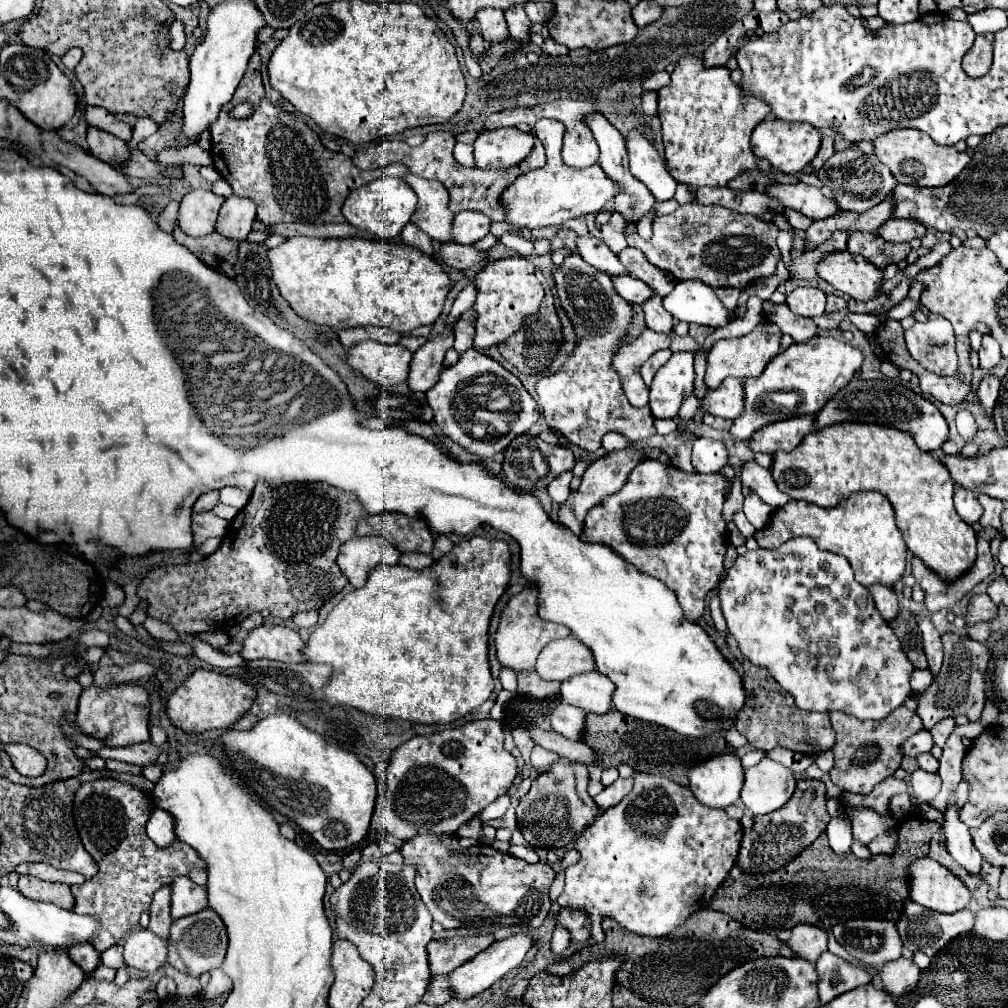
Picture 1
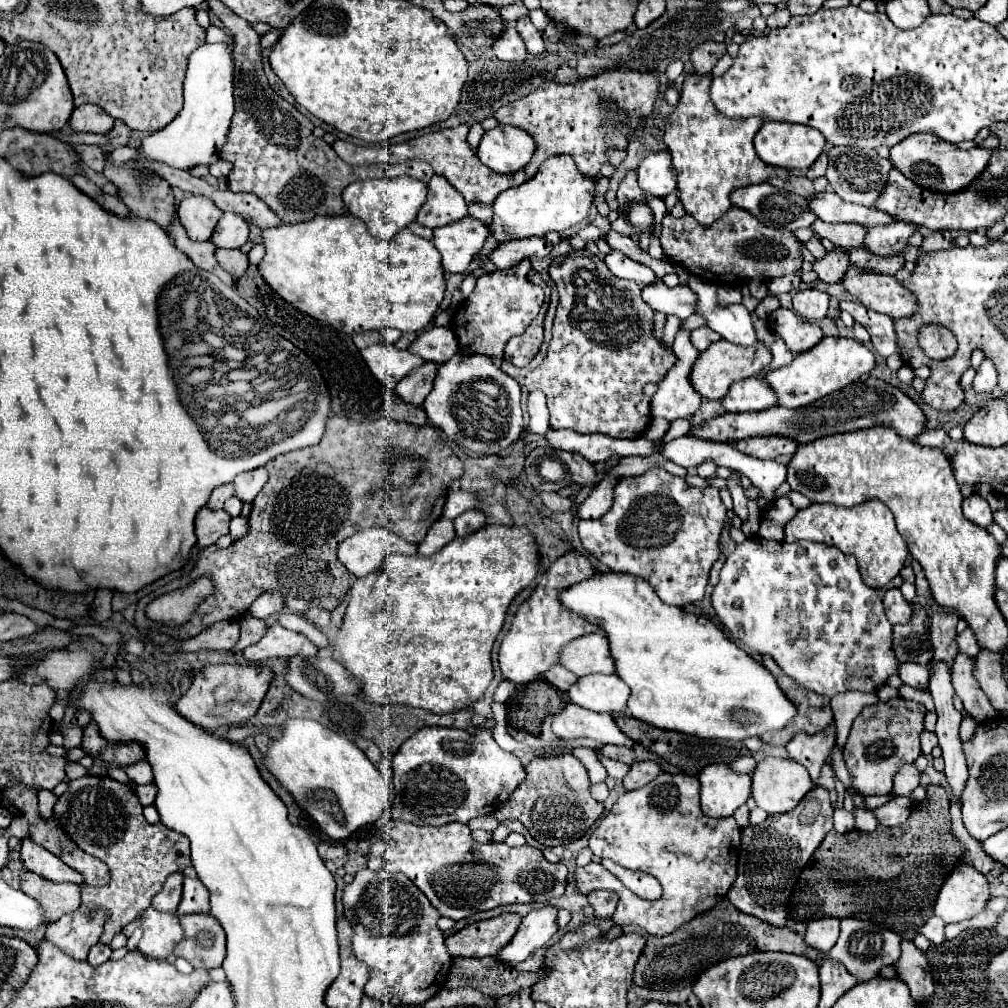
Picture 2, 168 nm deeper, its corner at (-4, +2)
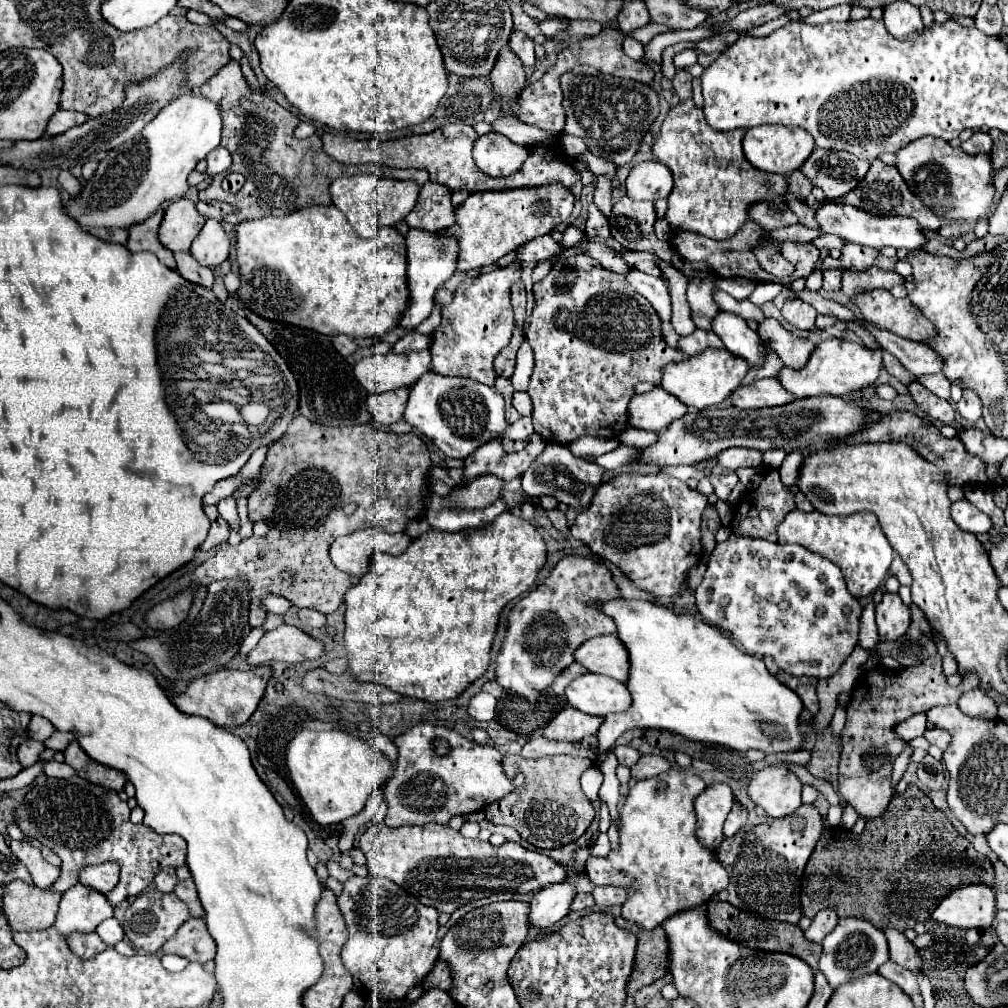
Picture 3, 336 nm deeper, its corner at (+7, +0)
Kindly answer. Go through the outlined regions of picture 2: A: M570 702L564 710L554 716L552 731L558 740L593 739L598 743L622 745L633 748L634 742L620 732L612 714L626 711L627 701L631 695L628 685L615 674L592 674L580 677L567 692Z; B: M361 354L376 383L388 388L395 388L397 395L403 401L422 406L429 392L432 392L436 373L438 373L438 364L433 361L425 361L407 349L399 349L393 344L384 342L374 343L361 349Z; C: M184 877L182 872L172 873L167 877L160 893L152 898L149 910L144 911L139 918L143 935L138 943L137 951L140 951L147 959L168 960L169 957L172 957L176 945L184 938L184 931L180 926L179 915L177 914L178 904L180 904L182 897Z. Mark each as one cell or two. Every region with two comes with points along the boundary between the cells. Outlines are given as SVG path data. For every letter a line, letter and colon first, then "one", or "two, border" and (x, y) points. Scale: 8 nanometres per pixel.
A: two, border (570, 702), (589, 710), (611, 714)
B: two, border (425, 361), (410, 371), (395, 387)
C: two, border (151, 906), (164, 913), (176, 914)

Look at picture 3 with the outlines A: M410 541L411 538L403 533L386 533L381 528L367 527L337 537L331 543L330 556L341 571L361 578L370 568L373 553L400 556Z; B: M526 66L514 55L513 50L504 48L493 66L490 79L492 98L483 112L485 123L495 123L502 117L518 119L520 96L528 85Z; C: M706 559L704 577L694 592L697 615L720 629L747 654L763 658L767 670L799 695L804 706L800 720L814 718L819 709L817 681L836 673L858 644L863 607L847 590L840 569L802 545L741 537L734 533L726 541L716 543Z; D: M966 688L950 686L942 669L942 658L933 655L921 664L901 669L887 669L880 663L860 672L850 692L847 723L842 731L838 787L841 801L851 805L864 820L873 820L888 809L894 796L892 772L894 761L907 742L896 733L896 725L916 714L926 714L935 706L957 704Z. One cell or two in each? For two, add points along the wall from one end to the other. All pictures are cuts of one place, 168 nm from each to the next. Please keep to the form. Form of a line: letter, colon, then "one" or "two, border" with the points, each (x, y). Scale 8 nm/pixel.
A: one
B: one
C: two, border (761, 657), (770, 655), (785, 672), (794, 676), (813, 676), (817, 680)
D: one

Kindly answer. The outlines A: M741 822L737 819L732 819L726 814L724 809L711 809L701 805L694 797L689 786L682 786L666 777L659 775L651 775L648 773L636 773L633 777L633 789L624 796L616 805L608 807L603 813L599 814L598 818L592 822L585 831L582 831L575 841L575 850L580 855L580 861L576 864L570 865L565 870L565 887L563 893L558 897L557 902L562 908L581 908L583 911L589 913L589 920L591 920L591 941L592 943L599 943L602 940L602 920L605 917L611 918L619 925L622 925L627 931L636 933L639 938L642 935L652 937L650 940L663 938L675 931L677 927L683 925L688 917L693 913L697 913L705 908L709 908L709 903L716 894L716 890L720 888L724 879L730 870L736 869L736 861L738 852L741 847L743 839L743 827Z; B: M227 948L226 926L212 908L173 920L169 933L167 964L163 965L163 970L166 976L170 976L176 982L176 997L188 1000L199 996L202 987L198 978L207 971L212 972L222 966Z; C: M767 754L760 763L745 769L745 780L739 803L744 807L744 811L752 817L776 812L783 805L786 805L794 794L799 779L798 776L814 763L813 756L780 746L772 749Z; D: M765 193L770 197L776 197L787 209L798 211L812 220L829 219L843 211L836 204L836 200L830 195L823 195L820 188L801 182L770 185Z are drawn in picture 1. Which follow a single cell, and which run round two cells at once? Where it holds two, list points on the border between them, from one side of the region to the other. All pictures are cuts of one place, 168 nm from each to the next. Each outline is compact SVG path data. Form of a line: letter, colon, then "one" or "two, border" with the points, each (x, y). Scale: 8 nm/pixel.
A: one
B: two, border (167, 964), (171, 964), (197, 978)
C: two, border (766, 756), (789, 767), (798, 775)
D: one

